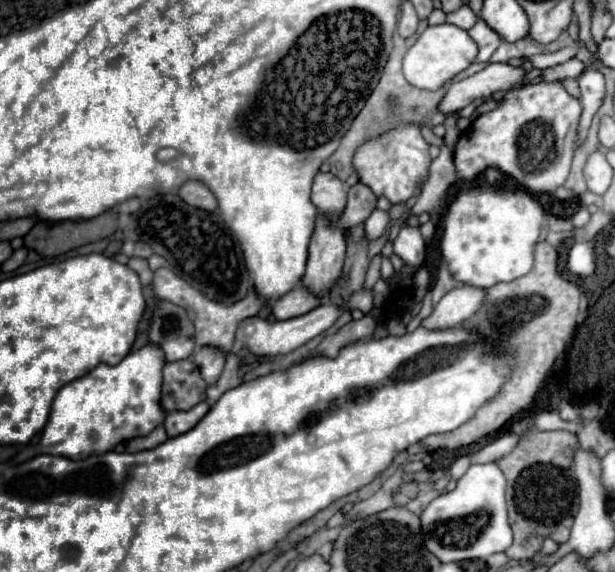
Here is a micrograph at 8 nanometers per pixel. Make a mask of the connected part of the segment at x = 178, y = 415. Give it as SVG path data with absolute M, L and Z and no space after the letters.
M205 401L197 403L197 407L191 407L189 411L171 411L165 419L165 429L169 437L177 437L181 433L187 433L189 429L193 429L209 411L209 405Z

